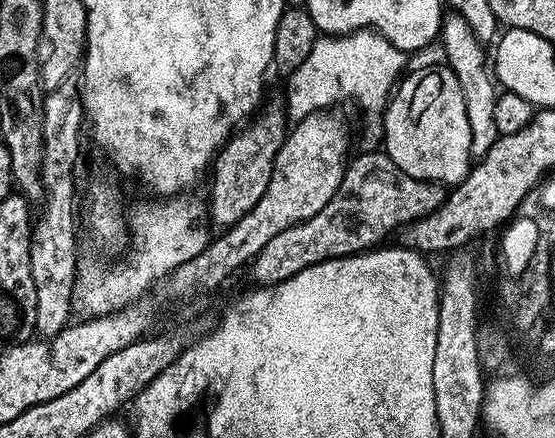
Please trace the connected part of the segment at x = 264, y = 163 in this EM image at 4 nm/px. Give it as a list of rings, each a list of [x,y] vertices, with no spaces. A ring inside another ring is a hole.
[[[262,105],[261,109],[230,137],[229,141],[217,151],[211,163],[213,187],[207,193],[207,214],[214,227],[228,228],[235,225],[267,191],[276,154],[287,135],[287,111],[284,105]]]

